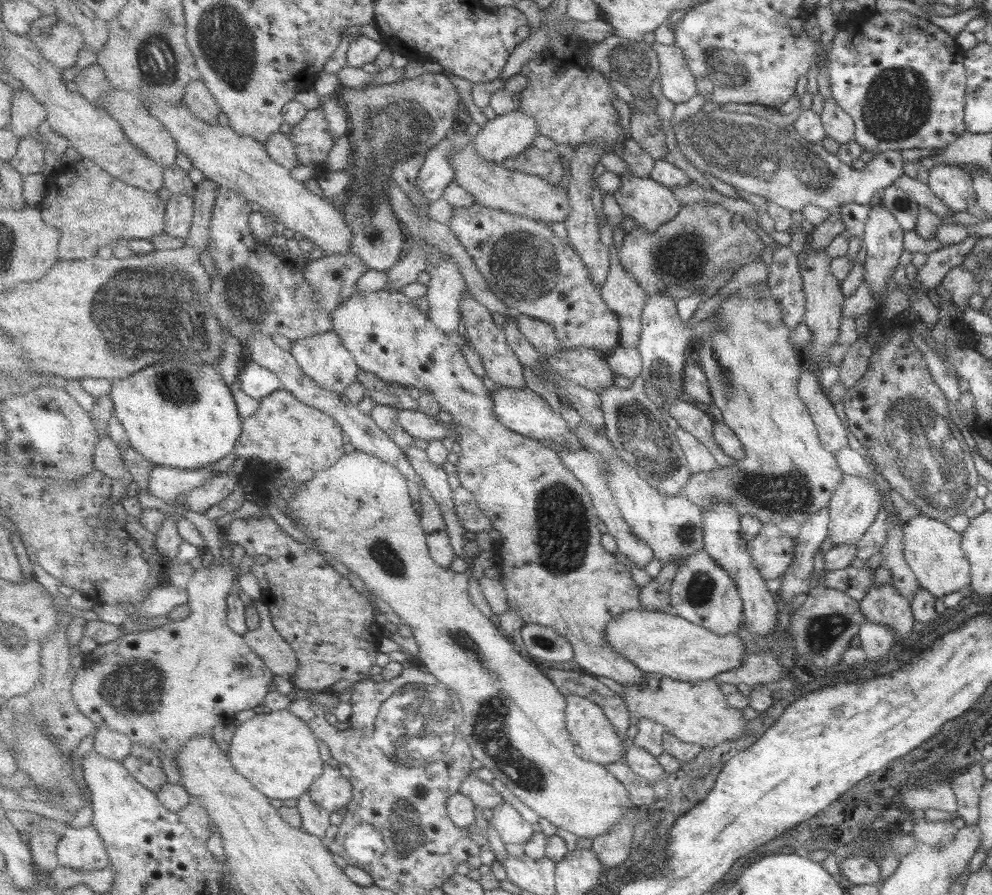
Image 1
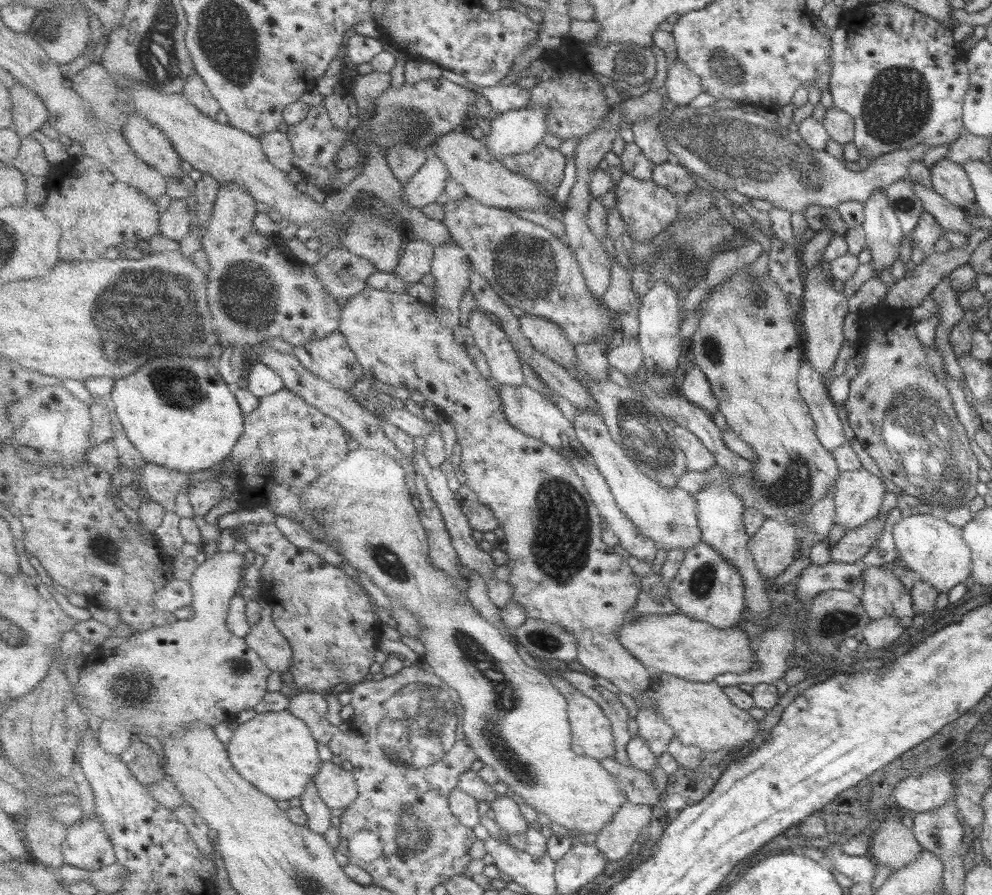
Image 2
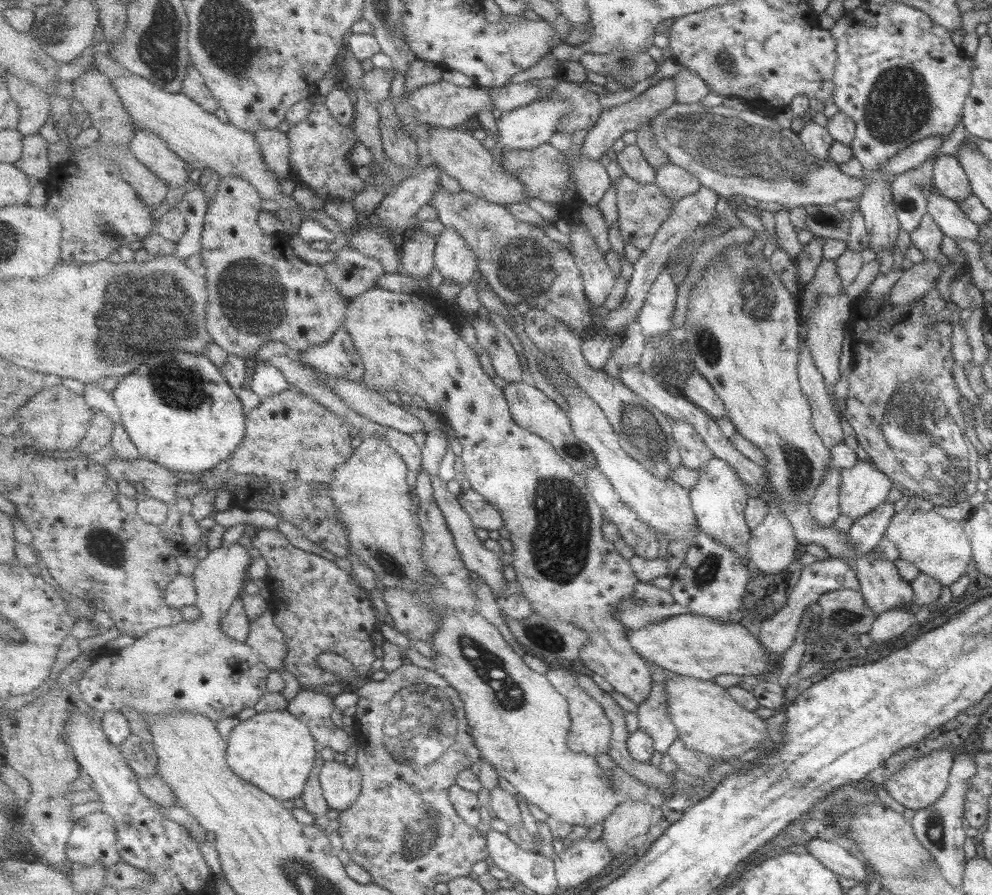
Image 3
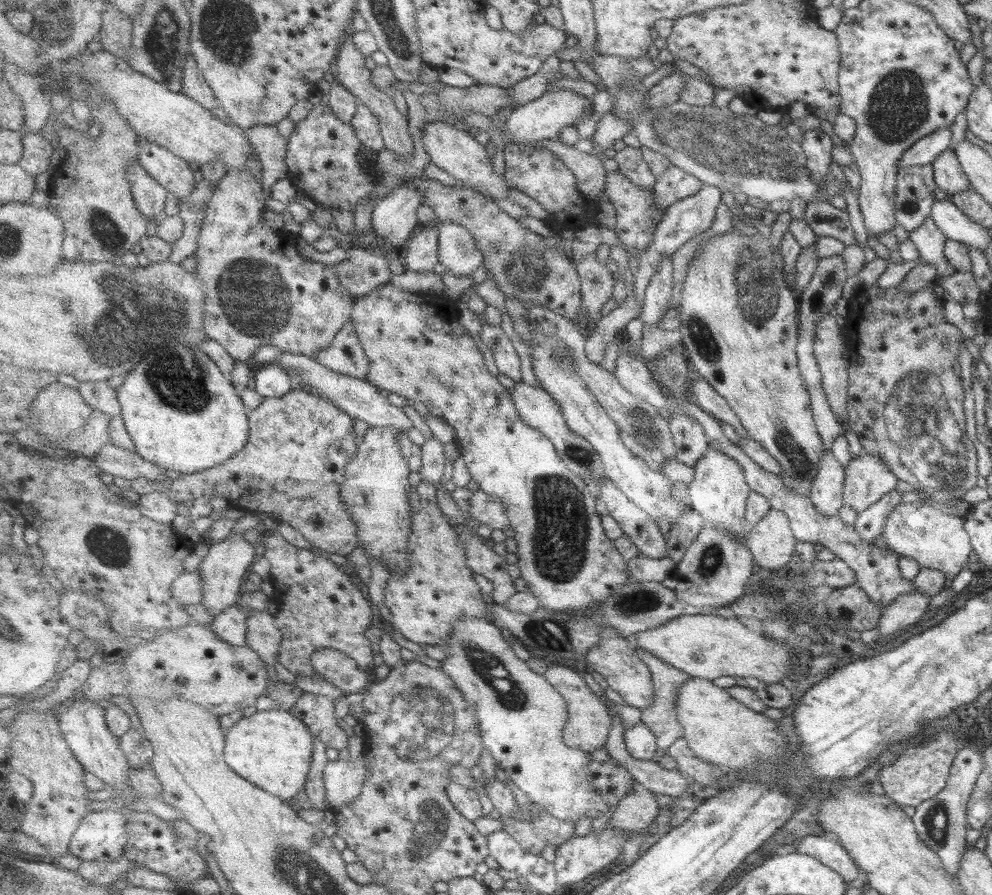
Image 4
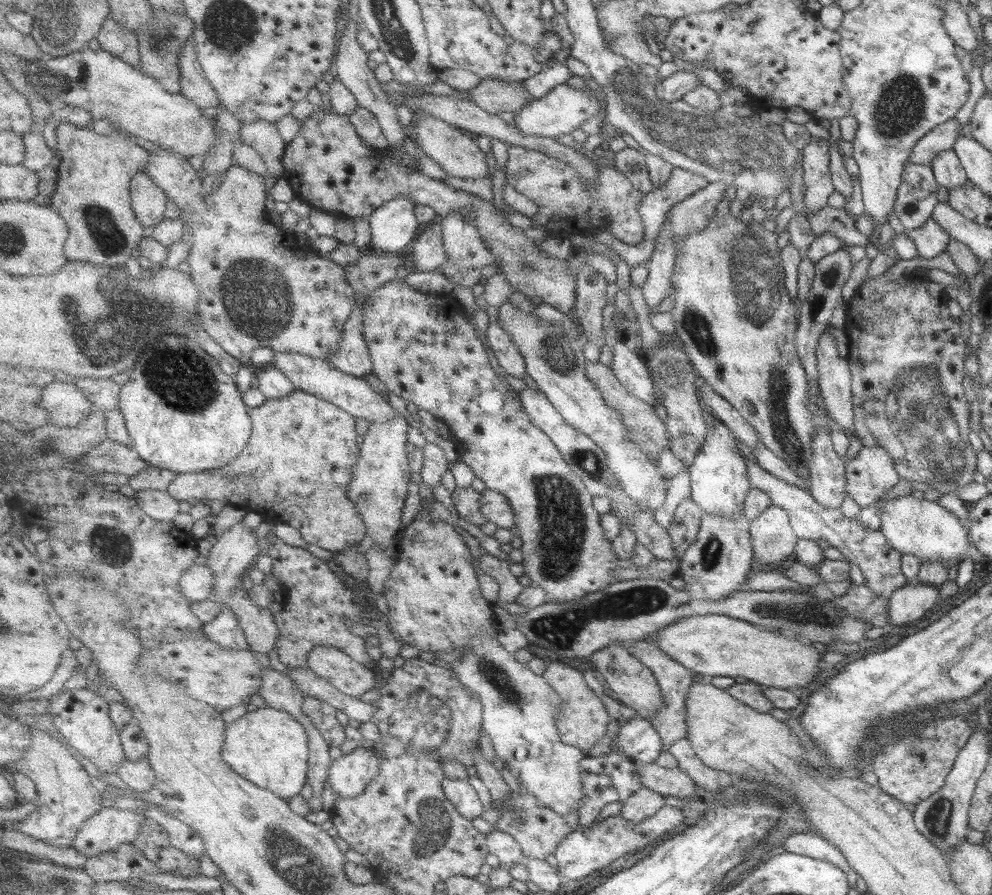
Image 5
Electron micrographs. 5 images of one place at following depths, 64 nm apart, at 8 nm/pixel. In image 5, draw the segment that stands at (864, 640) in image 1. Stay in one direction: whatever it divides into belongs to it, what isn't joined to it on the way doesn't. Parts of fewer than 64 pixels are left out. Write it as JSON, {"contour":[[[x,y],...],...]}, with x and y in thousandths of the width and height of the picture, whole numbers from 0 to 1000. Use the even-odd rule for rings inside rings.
{"contour":[[[925,648],[903,659],[895,670],[895,701],[909,699],[929,691],[931,686],[946,679],[947,657],[929,654]]]}

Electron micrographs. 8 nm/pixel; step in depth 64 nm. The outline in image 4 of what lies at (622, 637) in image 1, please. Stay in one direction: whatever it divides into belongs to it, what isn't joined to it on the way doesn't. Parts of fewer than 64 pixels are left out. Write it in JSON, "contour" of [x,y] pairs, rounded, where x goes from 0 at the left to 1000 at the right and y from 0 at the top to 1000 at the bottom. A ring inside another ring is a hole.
{"contour":[[[701,686],[683,689],[672,698],[645,707],[644,722],[672,742],[700,758],[715,761],[724,756],[757,755],[771,763],[788,763],[790,758],[804,759],[815,750],[817,735],[806,736],[802,750],[796,750],[795,720],[774,715],[770,708],[755,704],[742,691],[730,691],[720,686]]]}

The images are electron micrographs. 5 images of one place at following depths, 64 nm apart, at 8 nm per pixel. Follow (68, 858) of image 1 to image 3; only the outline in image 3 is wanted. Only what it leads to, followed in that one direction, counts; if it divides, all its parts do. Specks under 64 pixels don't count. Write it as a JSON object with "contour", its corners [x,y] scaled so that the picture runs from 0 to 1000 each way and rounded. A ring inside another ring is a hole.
{"contour":[[[103,905],[89,909],[77,918],[67,952],[70,961],[82,968],[107,965],[114,969],[124,961],[121,927],[112,911]]]}

